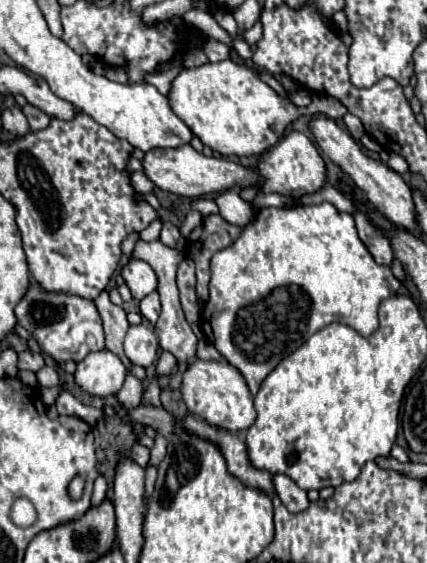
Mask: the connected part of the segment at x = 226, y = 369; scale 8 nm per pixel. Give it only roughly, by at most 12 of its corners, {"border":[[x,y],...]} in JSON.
{"border":[[195,360],[187,410],[229,432],[255,422],[253,396],[229,362]]}

